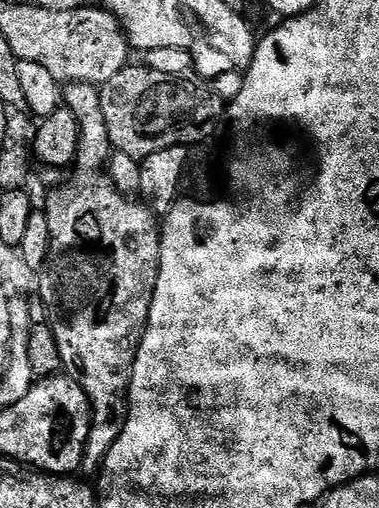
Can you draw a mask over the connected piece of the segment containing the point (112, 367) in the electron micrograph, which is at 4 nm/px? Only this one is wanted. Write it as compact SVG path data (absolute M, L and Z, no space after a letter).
M69 82L62 87L61 102L66 109L79 117L79 124L83 127L81 132L81 140L77 148L77 156L73 163L73 169L70 171L71 179L64 181L62 184L54 187L50 191L51 194L45 203L47 212L47 219L49 220L49 252L43 261L43 267L38 270L40 278L40 290L38 292L38 301L43 301L43 310L45 313L45 321L51 325L53 336L57 340L57 352L61 352L61 360L63 361L63 370L66 377L71 378L76 382L85 392L85 396L91 405L91 427L89 428L89 436L87 437L87 447L83 453L83 466L86 469L98 471L106 460L108 452L117 436L121 434L125 424L127 423L127 407L129 405L128 394L131 389L131 373L135 367L135 357L137 352L144 345L145 337L143 333L148 333L149 323L152 321L153 315L151 313L151 305L155 299L155 289L157 288L157 276L159 275L159 257L161 256L161 244L159 243L161 237L161 222L153 213L150 206L140 204L138 201L132 200L123 191L118 190L111 182L110 174L104 172L108 160L113 153L113 147L109 140L109 132L105 128L105 116L101 112L101 96L99 95L100 87L90 86L84 82Z

